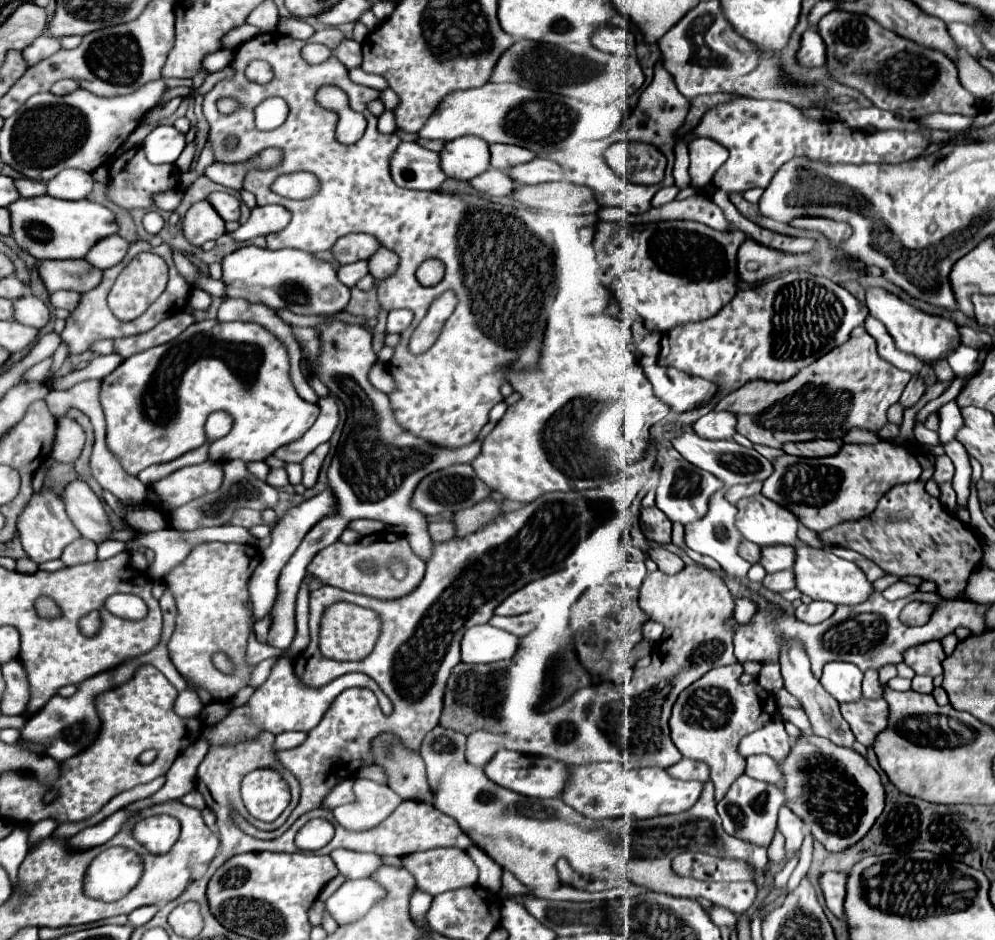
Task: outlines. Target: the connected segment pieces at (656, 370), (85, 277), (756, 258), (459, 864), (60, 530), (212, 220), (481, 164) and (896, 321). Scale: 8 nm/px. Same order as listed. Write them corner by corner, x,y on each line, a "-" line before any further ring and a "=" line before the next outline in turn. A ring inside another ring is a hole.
643,357
641,365
653,385
653,393
675,413
689,411
715,393
715,385
711,385
711,381
679,373
679,369
657,365
651,357
=
45,259
39,263
39,277
49,293
55,293
59,289
85,293
99,285
103,271
95,269
85,259
=
746,239
737,254
737,273
747,283
765,281
775,277
781,271
781,253
779,251
755,245
=
431,849
401,857
418,887
433,897
477,883
477,867
463,849
=
41,491
41,493
35,493
31,497
29,505
23,509
23,513
17,521
17,529
19,529
19,537
21,537
25,553
35,563
59,559
63,549
79,537
79,531
73,527
71,519
65,513
65,505
63,505
61,497
55,497
51,491
=
199,201
187,211
183,219
183,231
191,245
201,247
205,241
219,239
225,233
225,223
219,213
211,209
209,201
=
459,137
445,143
439,153
447,177
469,181
489,169
489,145
479,137
=
867,289
867,307
869,307
869,313
887,327
889,335
895,339
895,347
903,353
917,357
925,365
935,365
937,361
947,359
961,345
961,333
955,321
949,321
945,317
927,315
899,301
895,295
883,289

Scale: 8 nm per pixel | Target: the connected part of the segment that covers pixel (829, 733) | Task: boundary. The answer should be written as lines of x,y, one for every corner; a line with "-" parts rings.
793,643
791,649
785,649
781,653
781,673
785,679
785,689
799,699
801,709
807,713
807,719
811,723
811,729
815,735
819,737
827,737
829,741
843,745
843,747
851,747
855,737
851,733
851,729
847,729
847,721
843,719
843,715
839,713
839,703
823,689
823,685
819,683
819,679
815,679
815,675
809,669
809,659
805,655
805,651
799,647
799,643

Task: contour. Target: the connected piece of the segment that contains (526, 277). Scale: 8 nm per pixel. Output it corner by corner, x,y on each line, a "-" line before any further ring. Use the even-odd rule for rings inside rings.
269,31
269,33
255,35
251,41
243,43
235,51
235,59
231,61
231,65
235,67
235,75
231,79
217,83
205,95
205,101
203,101
203,113
211,125
209,143
215,153
215,161
235,165
235,163
243,163
247,159
257,157
267,147
283,149
283,161
279,165
275,165
271,169
253,169
243,179
243,189
257,195
258,206
279,203
293,213
291,223
283,231
266,236
269,249
293,247
293,249
317,253
317,251
331,249
335,245
335,241
347,233
369,233
375,239
379,239
379,243
383,247
387,247
399,255
397,271
387,279
387,283
377,283
377,297
379,297
381,307
385,307
389,311
397,309
397,307
405,307
415,313
415,319
421,319
427,313
427,305
423,305
423,303
431,303
437,295
441,295
447,289
453,289
457,293
459,303
457,303
453,315
445,321
435,345
421,355
413,355
407,351
409,335
415,329
413,327
415,319
413,319
411,327
401,333
401,341
395,347
395,355
387,363
387,367
389,367
389,375
393,377
393,381
397,385
397,391
389,393
395,421
409,433
423,437
425,441
431,441
433,445
439,445
445,449
459,449
459,447
475,441
475,437
479,435
479,431
483,429
483,425
489,419
489,411
501,401
499,387
501,387
501,383
505,383
503,369
505,367
511,367
511,369
531,367
539,359
541,337
545,331
545,317
555,299
555,253
557,253
555,249
557,247
553,243
553,233
547,231
541,215
535,211
529,211
529,209
495,205
495,203
475,197
475,195
445,195
445,193
437,193
437,191
409,191
409,189
397,187
389,175
389,157
397,149
401,139
395,133
391,133
391,135
379,133
377,117
373,113
369,113
365,107
369,101
377,99
379,91
353,83
347,75
347,67
335,57
329,57
321,65
307,65
301,59
301,47
305,43
307,41
291,39
279,31
-
255,59
267,61
275,73
273,79
265,85
253,83
245,77
245,67
-
321,85
341,87
349,95
351,109
361,111
365,115
367,131
359,139
359,143
341,145
335,139
335,125
339,119
337,113
327,111
315,103
315,91
-
272,96
283,97
287,101
289,119
275,131
259,131
253,123
251,111
255,109
255,105
259,105
261,101
-
223,97
235,99
239,103
239,109
229,115
220,114
217,109
217,101
-
227,135
235,135
239,139
239,145
233,151
223,147
223,139
-
295,171
313,173
319,179
319,191
315,195
311,195
309,199
293,201
293,199
279,197
269,189
276,177
285,175
285,173
295,173
-
427,259
439,259
445,265
445,277
441,279
441,283
437,283
433,287
423,287
415,277
419,265

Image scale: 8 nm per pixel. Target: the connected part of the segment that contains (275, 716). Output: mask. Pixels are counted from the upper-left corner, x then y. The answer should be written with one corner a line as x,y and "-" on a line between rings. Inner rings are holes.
281,655
281,657
277,657
267,681
251,695
247,705
237,707
233,713
229,713
229,717
219,721
215,727
203,729
203,737
207,737
211,741
211,745
231,745
231,743
255,737
259,731
271,731
273,735
279,735
283,731
311,731
319,725
319,721
323,719
323,715
329,709
329,705
333,703
333,699
349,687
371,689
379,699
381,711
385,715
393,713
391,699
379,689
379,685
371,677
365,677
363,673
349,673
349,675
333,679
331,683
327,683
323,687
309,687
303,681
299,681
299,677
295,675
291,659

